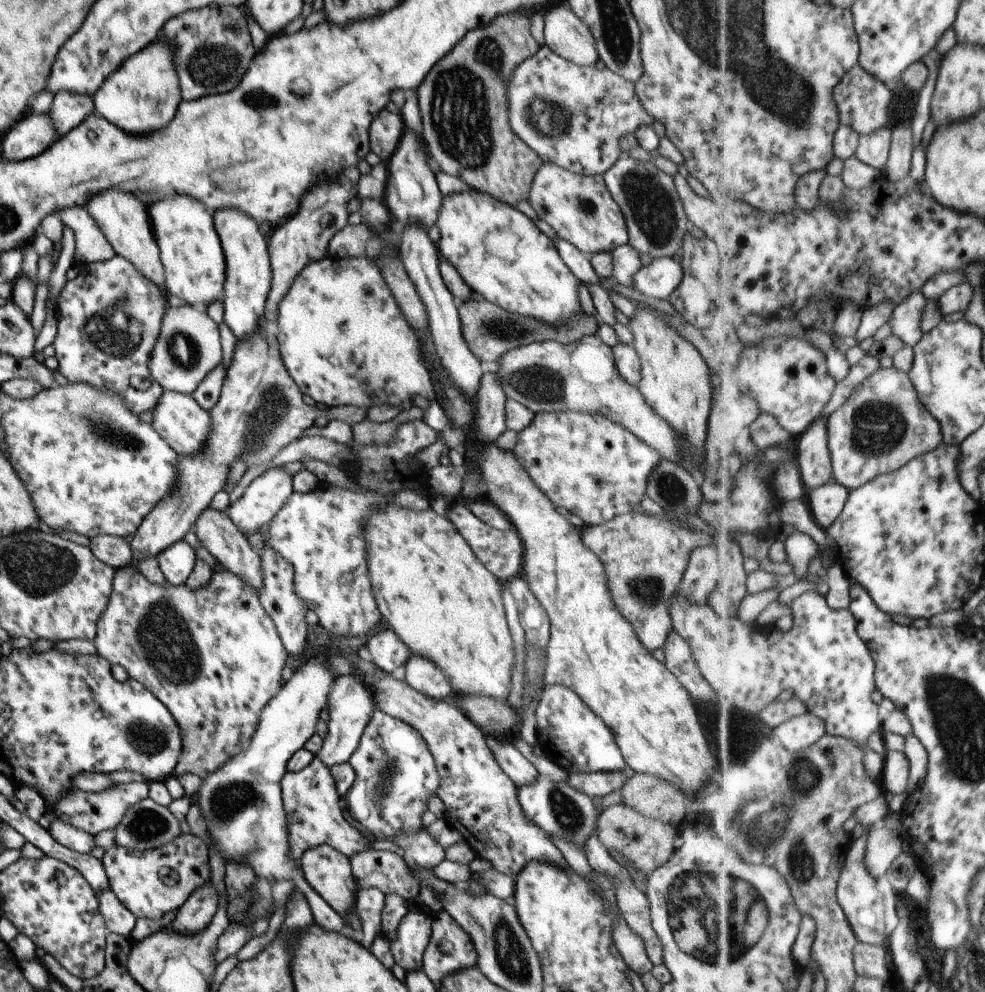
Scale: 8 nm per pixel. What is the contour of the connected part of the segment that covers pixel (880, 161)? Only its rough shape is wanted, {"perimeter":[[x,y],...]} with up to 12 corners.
{"perimeter":[[894,129],[861,137],[857,157],[884,170],[890,160]]}

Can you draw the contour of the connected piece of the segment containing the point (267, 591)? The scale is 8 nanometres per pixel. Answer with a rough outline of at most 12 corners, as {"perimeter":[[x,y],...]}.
{"perimeter":[[264,542],[260,604],[288,654],[307,644],[308,606],[293,566]]}

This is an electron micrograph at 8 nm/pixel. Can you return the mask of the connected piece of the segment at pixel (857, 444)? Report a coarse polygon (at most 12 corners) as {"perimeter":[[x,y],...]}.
{"perimeter":[[881,368],[830,417],[851,491],[944,444],[910,373]]}

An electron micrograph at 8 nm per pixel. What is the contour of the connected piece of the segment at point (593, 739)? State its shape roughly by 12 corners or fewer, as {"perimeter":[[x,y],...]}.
{"perimeter":[[545,685],[537,743],[570,775],[633,770],[574,690]]}

